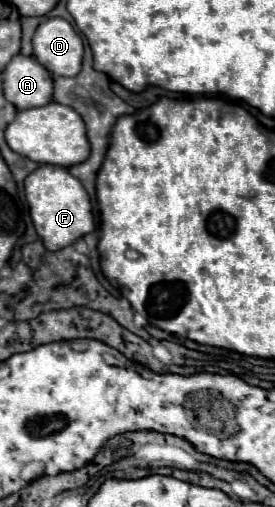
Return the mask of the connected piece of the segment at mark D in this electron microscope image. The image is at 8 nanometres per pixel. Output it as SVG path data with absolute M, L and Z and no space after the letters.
M47 18L33 36L33 56L53 76L77 76L83 60L83 40L63 18Z

